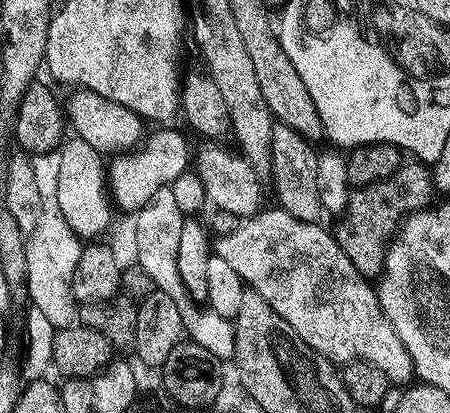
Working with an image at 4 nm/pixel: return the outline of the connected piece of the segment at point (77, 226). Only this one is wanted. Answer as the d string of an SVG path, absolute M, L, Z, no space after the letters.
M76 136L68 138L59 150L61 151L61 160L57 180L57 198L63 217L67 219L71 229L80 238L96 238L93 236L108 225L109 205L111 209L105 188L107 171L104 156Z

